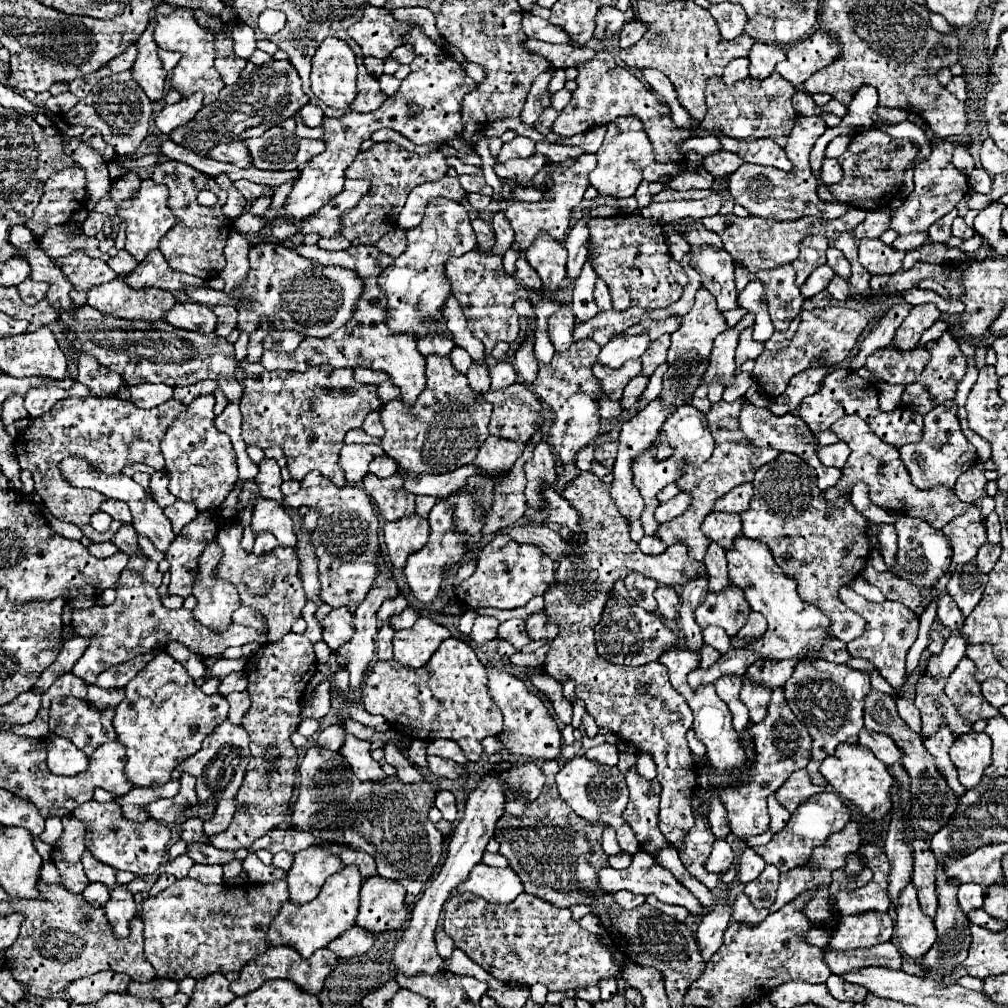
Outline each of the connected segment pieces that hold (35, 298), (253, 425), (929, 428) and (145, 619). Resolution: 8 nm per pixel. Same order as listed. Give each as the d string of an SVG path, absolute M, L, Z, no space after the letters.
M28 278L26 282L22 282L22 284L18 284L16 288L18 288L18 292L20 292L22 302L28 304L28 306L40 302L40 300L46 296L46 292L48 292L48 284L46 284L46 282L34 282L34 280L30 280L30 278Z
M242 362L244 366L244 396L240 402L240 410L244 416L242 422L242 438L248 446L282 446L288 458L288 470L294 480L304 480L304 476L312 470L318 470L326 478L330 478L336 486L344 486L344 474L338 464L340 450L344 446L344 436L348 430L362 428L366 414L378 412L382 408L382 400L378 398L376 384L362 384L354 380L354 368L332 368L332 366L314 366L306 372L288 372L288 370L274 370L266 372L266 368L258 364Z
M948 400L936 408L932 408L926 416L924 416L924 428L922 428L922 438L916 444L906 444L900 446L900 460L904 462L906 470L912 476L912 484L916 488L928 490L934 486L954 486L958 476L962 472L966 472L976 460L976 450L974 446L964 438L962 430L960 430L960 422L958 422L958 414L956 414L958 406L954 406L954 400Z
M124 524L114 540L112 540L122 552L130 556L130 562L126 570L122 570L118 578L118 596L108 606L92 606L86 610L72 610L72 628L78 636L90 638L86 652L80 656L80 660L74 664L72 672L82 678L86 684L94 684L94 678L108 670L110 666L118 666L122 662L132 660L138 654L150 652L156 644L168 644L168 642L182 642L186 648L190 648L194 654L200 656L220 656L230 646L244 646L250 642L266 644L266 636L248 626L230 624L226 630L214 634L214 630L202 626L196 622L190 610L168 610L160 604L158 598L158 586L162 584L162 572L158 570L158 564L146 558L136 542L136 530L130 524Z

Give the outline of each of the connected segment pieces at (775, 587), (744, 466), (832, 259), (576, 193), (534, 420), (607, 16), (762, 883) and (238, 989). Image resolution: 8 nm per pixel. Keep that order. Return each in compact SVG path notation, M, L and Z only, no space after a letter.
M742 532L740 536L734 540L734 546L730 550L726 550L726 556L728 556L728 576L730 580L740 586L744 590L744 596L750 604L752 610L760 612L766 620L768 620L768 630L766 634L758 640L758 642L752 642L748 644L746 648L756 652L760 658L764 660L784 660L784 658L794 658L794 656L800 656L800 660L808 660L812 656L808 656L808 648L820 648L820 644L830 638L830 632L828 632L828 626L830 626L830 620L812 604L806 604L798 592L796 592L796 582L788 576L782 574L780 566L774 562L770 550L766 544L758 542L758 540L748 540Z
M738 398L734 402L718 402L710 408L710 412L706 414L708 418L708 428L714 436L714 442L716 442L716 448L714 448L714 454L710 460L706 460L702 466L682 466L682 474L680 478L676 480L676 486L680 492L688 492L692 494L692 502L688 506L688 510L674 518L672 522L666 522L666 524L660 524L658 530L656 530L656 538L660 538L666 546L672 546L676 542L688 546L688 554L694 558L694 560L704 560L704 554L710 546L710 540L702 534L700 530L700 524L702 520L712 512L712 506L718 498L722 498L726 492L730 492L732 488L744 484L744 482L752 482L754 480L754 472L774 460L780 452L778 450L772 450L772 448L756 448L748 442L748 438L742 434L740 426L738 426L738 414L744 406L744 398Z
M830 246L830 250L828 250L826 258L828 258L830 268L832 268L838 276L842 276L844 280L848 280L848 278L850 278L850 262L844 258L844 254L842 254L838 248Z
M582 154L570 168L556 168L554 170L554 186L550 188L550 192L546 194L546 200L542 202L518 202L518 200L512 200L508 210L506 210L506 218L510 220L514 232L516 232L516 238L514 238L514 246L524 252L536 238L538 232L546 232L550 234L552 238L564 242L566 240L566 234L568 234L568 228L570 228L570 212L572 208L582 200L586 188L588 188L588 174L596 168L596 154Z
M512 384L506 390L486 392L484 398L494 406L488 426L492 436L518 442L530 440L542 414L542 402L526 384Z
M612 6L600 8L598 14L596 14L596 30L594 30L594 38L598 38L598 40L610 38L612 34L616 34L616 32L622 30L624 22L626 22L626 14L620 12L618 8L612 8Z
M766 866L764 872L752 880L750 884L746 884L746 896L750 898L750 902L756 908L768 908L772 906L774 898L776 898L776 890L778 890L778 876L780 870L774 866Z
M272 946L272 948L266 950L266 954L262 954L262 956L258 956L258 958L250 960L250 962L244 966L244 970L240 972L240 978L230 984L230 990L232 990L236 996L244 996L244 994L248 994L248 992L260 988L266 980L280 978L280 980L292 980L292 982L296 982L296 986L300 986L300 988L302 988L304 992L308 992L308 994L318 994L318 992L322 990L322 986L324 986L326 976L332 972L334 964L336 964L336 956L334 956L330 950L326 950L326 948L316 950L310 958L302 958L302 956L298 956L298 954L296 954L292 948L288 948L288 946Z

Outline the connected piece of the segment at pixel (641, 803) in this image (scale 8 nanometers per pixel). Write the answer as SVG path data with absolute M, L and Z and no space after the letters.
M630 768L626 772L626 782L630 790L630 802L628 808L624 810L624 818L626 824L634 830L640 846L652 856L658 854L656 850L674 846L658 830L658 802L660 802L658 780L646 780L638 776L636 768Z

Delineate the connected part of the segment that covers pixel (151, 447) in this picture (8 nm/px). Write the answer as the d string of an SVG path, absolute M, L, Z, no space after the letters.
M116 396L66 398L56 402L54 408L44 416L32 418L32 424L22 434L18 434L14 448L20 466L32 472L36 492L42 496L50 514L76 526L84 526L100 508L104 496L94 490L70 486L58 470L60 460L72 454L80 454L104 474L120 474L126 464L134 462L142 462L154 470L164 470L164 458L160 452L162 434L166 434L166 428L172 424L172 420L184 410L186 406L174 398L150 410L140 410L132 402L120 400Z

